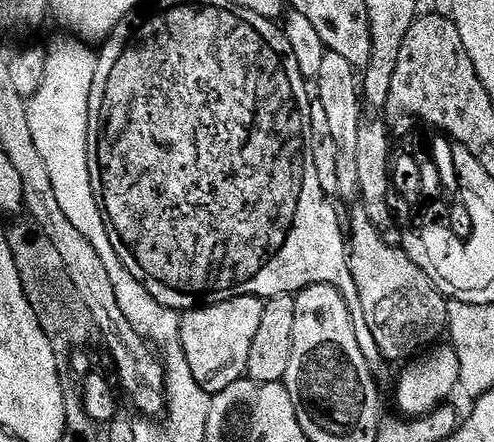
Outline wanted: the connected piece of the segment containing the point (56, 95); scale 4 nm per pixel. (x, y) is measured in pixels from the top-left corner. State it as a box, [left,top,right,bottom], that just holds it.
[25,36,188,375]

